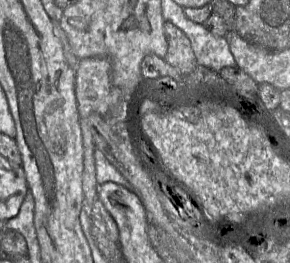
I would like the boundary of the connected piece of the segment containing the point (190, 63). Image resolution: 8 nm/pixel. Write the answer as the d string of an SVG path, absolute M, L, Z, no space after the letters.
M170 21L164 22L164 33L168 43L164 58L183 75L190 74L198 63L189 38Z

